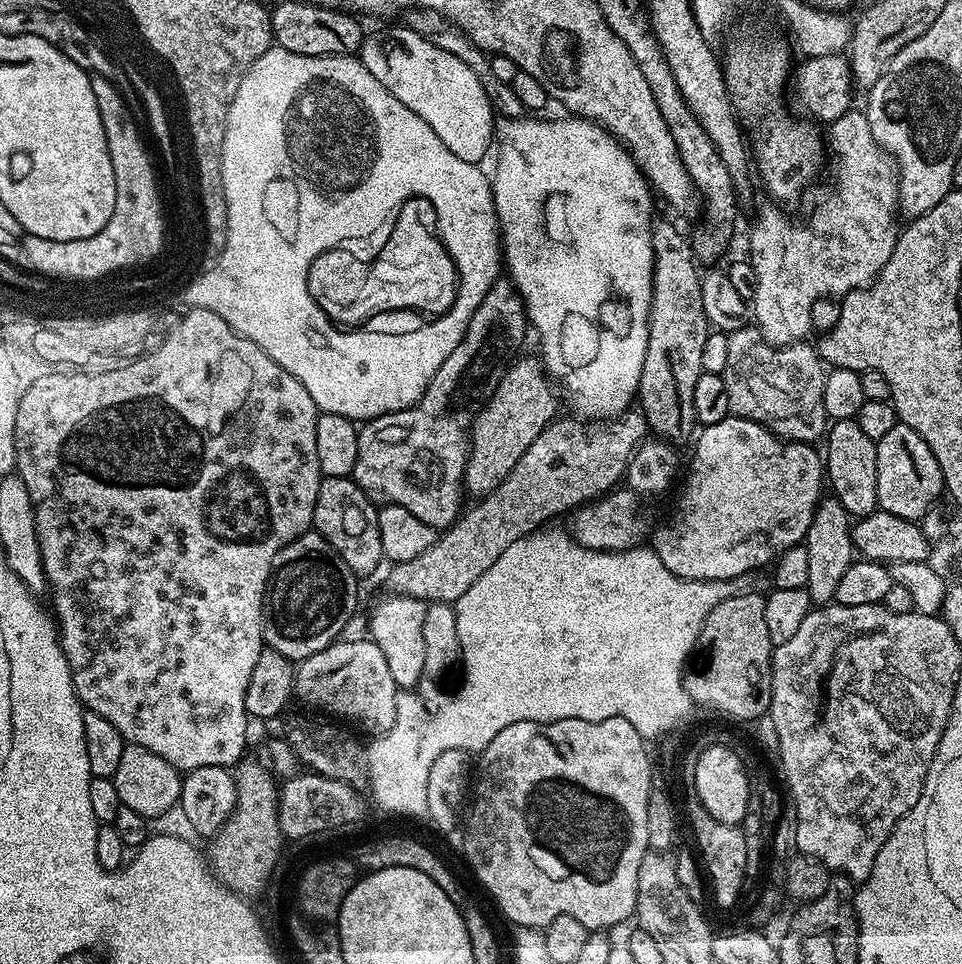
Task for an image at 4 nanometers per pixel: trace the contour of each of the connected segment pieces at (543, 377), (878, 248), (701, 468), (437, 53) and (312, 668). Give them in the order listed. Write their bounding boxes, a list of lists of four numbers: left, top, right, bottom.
[[464,354,557,498],[748,110,902,348],[650,414,826,580],[358,26,494,164],[295,638,398,734]]

